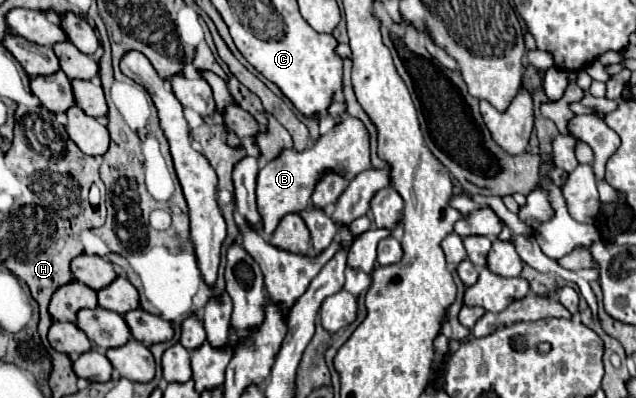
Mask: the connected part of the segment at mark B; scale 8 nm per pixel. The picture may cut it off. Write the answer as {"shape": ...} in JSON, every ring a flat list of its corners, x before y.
{"shape":[[342,114,339,118,322,116,319,119,319,141,301,153,293,149,285,149,277,159,269,161,263,169,259,169,257,177,257,209,263,217,263,235,269,239,279,225,279,219,289,213,301,213,309,209,311,195,319,183,319,179,327,171,335,171,343,175,345,181,355,179,361,171,371,167,369,161,369,135,363,123,349,114]]}

